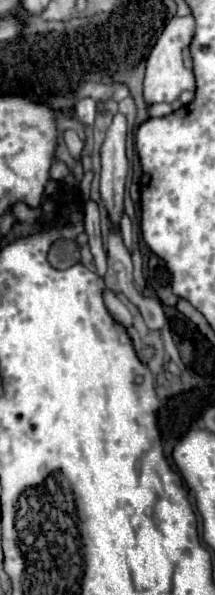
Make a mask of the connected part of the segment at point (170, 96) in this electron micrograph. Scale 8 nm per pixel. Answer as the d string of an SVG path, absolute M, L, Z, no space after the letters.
M172 17L168 25L164 27L162 35L158 37L156 45L152 47L148 59L146 59L146 77L144 77L144 101L146 107L152 107L154 103L172 103L180 97L182 91L194 91L194 73L184 67L182 63L182 49L190 45L194 35L194 17Z

